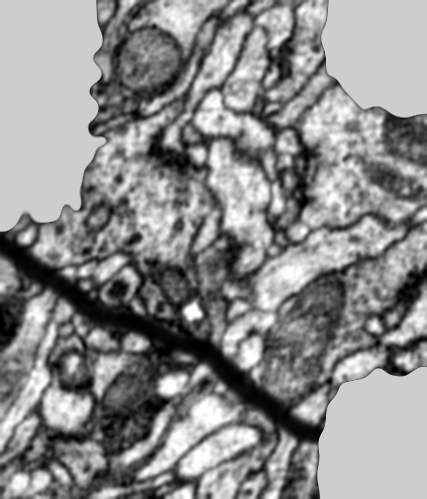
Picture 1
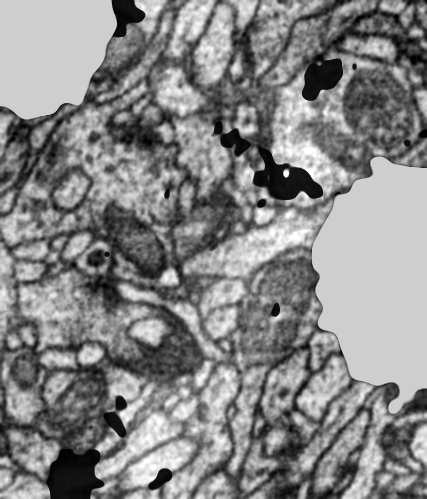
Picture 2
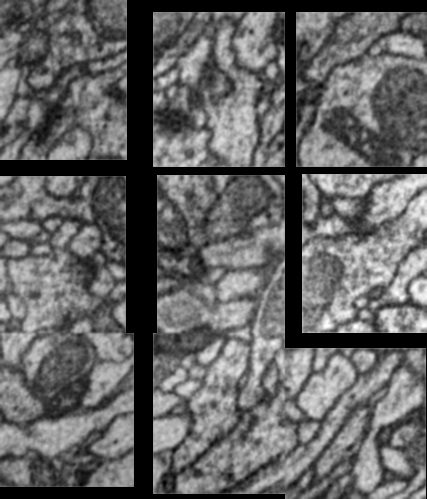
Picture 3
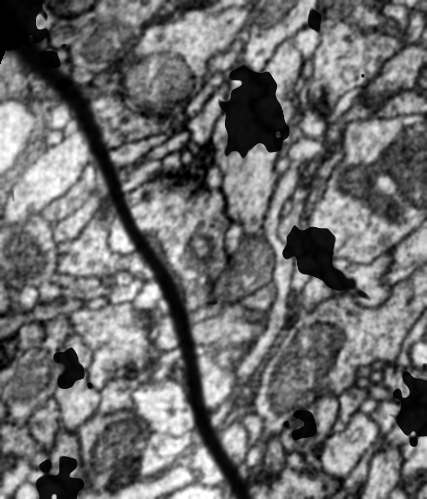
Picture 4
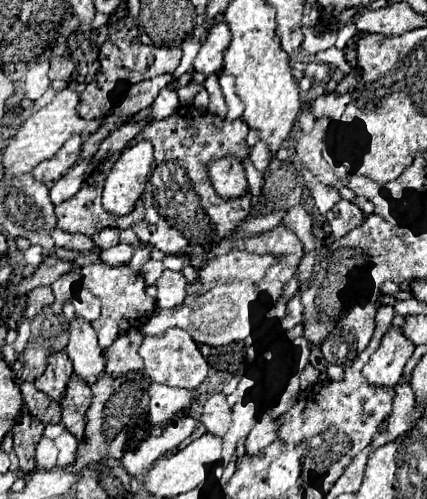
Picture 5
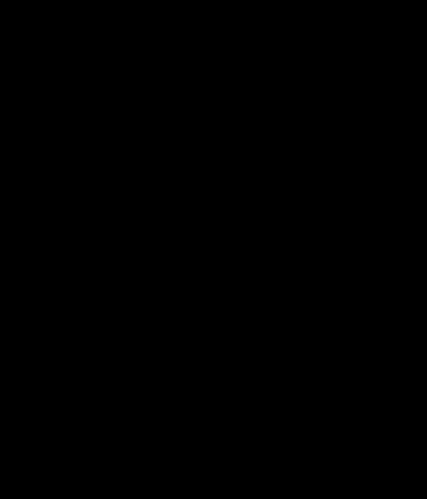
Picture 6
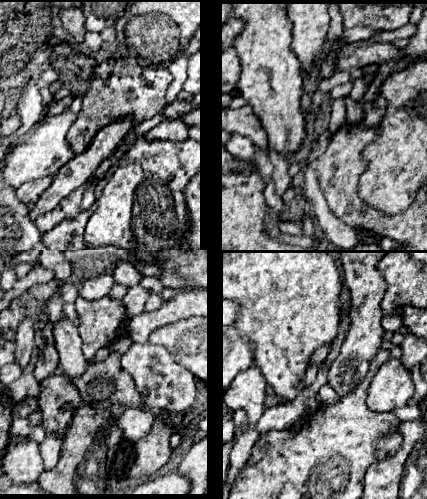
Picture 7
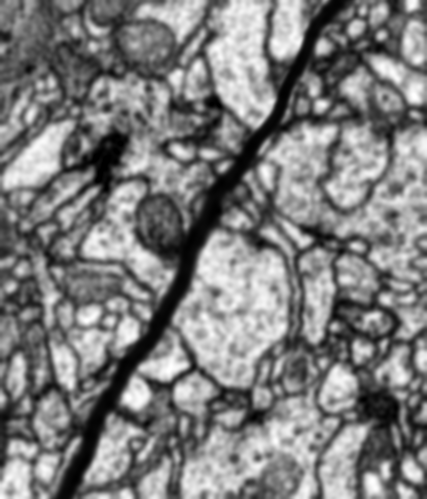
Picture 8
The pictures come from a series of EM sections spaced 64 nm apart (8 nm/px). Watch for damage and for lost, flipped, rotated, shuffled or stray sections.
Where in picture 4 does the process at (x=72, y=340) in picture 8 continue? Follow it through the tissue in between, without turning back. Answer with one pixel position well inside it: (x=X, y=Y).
(x=118, y=333)

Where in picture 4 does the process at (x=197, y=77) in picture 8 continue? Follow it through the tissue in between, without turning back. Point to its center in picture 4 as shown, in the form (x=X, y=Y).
(x=201, y=127)

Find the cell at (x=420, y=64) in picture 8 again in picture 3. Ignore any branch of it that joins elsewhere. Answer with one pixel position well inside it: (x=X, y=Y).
(x=372, y=117)

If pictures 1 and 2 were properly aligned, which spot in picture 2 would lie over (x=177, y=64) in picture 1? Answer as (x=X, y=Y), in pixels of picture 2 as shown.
(x=139, y=48)

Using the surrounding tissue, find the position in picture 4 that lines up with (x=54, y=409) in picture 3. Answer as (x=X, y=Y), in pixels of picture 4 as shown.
(x=114, y=481)

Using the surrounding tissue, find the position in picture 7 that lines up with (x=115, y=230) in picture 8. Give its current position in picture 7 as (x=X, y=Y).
(x=111, y=216)

